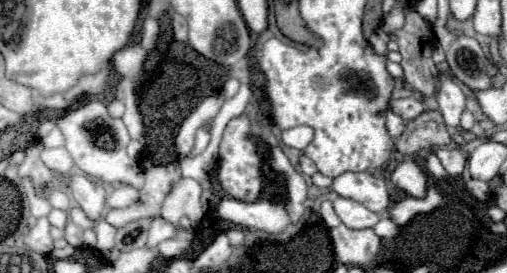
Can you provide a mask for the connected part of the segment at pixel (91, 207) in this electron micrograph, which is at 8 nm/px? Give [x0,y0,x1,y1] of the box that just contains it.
[69,174,107,220]

